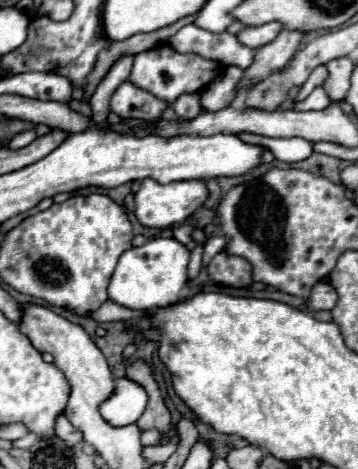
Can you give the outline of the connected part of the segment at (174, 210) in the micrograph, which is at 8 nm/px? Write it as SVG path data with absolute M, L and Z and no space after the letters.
M145 178L141 182L139 192L135 194L135 216L143 226L171 228L175 224L183 224L197 208L201 208L205 204L207 198L209 198L209 190L207 190L207 184L203 180L159 184L153 178Z

